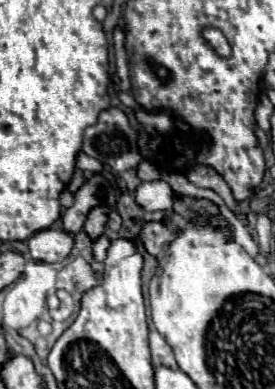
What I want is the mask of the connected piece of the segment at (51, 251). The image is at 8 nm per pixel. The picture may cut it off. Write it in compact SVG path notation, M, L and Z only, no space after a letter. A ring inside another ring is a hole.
M48 228L48 230L36 232L28 240L28 246L34 262L56 264L70 254L74 246L74 238L70 234L64 234L64 230L60 228Z

